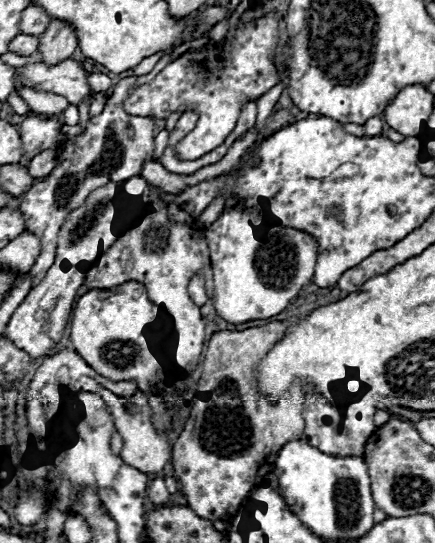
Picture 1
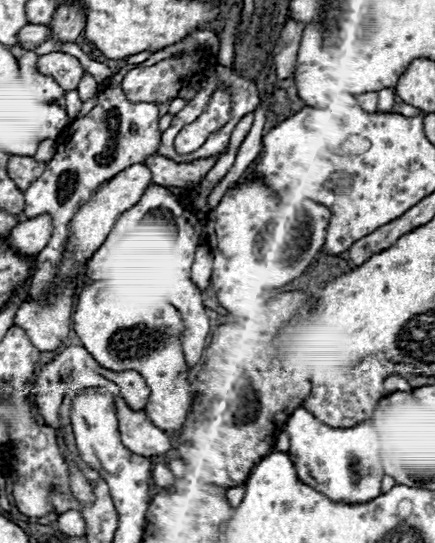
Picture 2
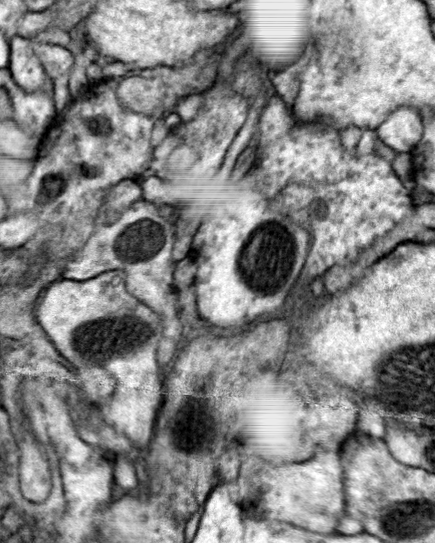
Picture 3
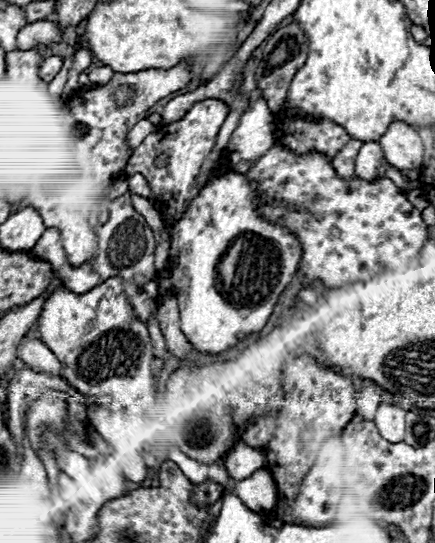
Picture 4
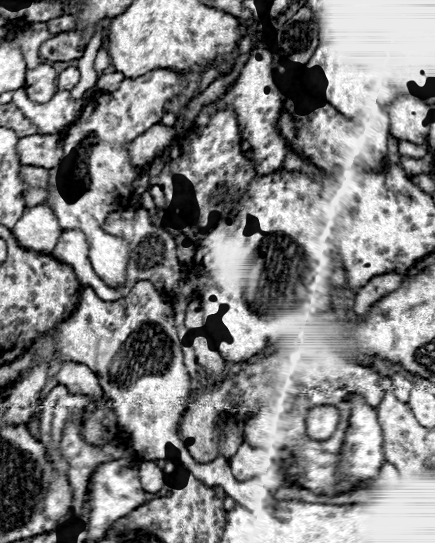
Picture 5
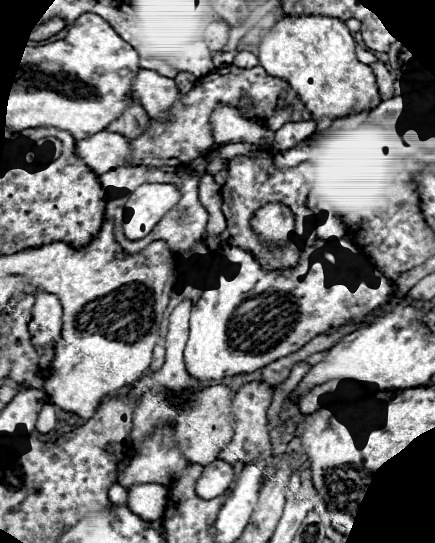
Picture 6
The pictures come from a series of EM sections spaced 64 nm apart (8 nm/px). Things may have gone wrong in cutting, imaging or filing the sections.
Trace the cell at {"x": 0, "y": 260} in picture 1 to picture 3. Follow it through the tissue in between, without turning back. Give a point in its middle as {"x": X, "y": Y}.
{"x": 12, "y": 235}

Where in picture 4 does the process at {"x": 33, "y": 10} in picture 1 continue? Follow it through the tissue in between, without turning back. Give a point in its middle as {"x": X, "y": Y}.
{"x": 35, "y": 12}

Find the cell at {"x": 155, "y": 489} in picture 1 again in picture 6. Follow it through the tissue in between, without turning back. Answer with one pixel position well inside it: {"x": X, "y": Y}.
{"x": 47, "y": 419}

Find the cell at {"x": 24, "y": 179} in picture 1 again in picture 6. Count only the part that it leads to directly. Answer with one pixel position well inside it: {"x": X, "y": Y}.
{"x": 134, "y": 123}

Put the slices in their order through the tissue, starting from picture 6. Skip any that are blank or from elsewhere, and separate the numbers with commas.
6, 5, 4, 3, 2, 1

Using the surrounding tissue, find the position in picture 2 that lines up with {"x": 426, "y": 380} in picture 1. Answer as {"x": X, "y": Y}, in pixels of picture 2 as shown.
{"x": 434, "y": 350}

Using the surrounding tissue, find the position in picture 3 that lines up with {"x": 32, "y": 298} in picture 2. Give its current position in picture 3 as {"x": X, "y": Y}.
{"x": 0, "y": 289}

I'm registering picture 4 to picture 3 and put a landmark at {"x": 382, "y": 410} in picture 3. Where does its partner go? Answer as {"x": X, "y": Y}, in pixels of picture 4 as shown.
{"x": 376, "y": 395}

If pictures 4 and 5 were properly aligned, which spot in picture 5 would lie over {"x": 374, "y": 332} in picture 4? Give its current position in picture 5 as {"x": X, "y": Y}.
{"x": 397, "y": 329}

